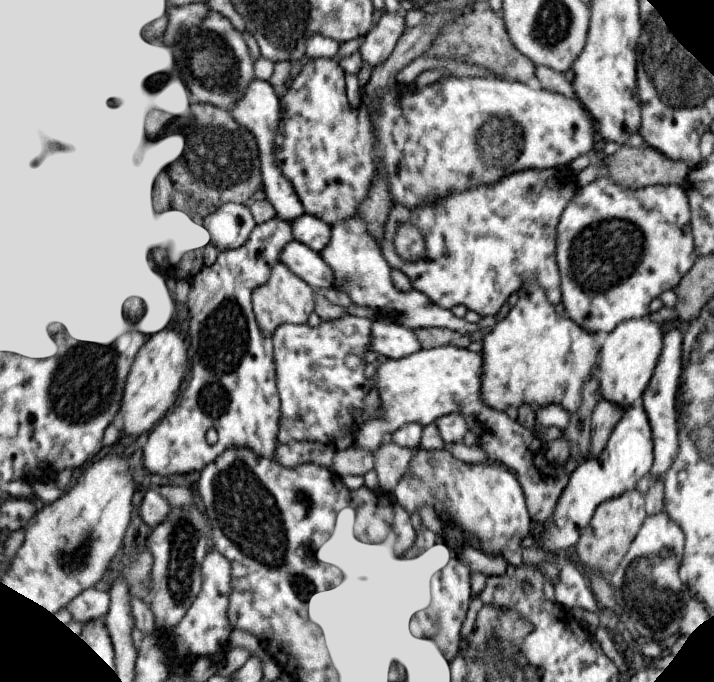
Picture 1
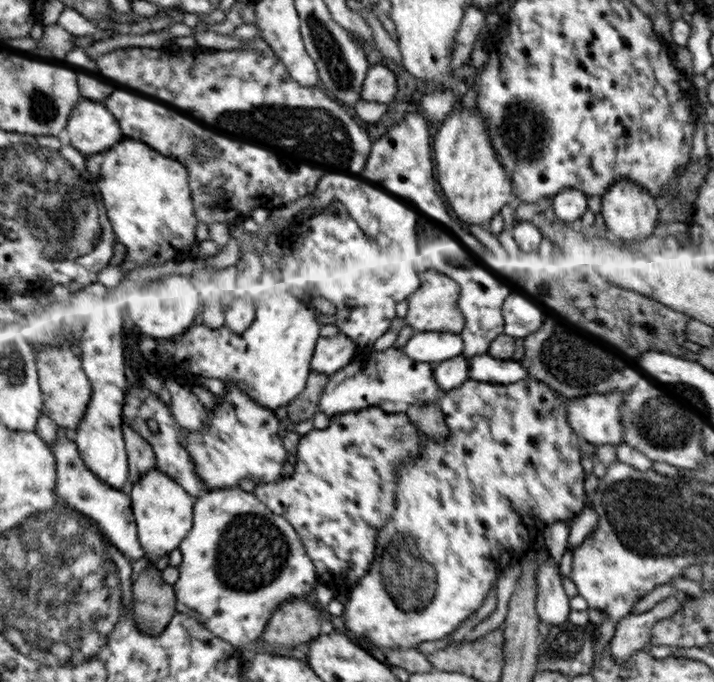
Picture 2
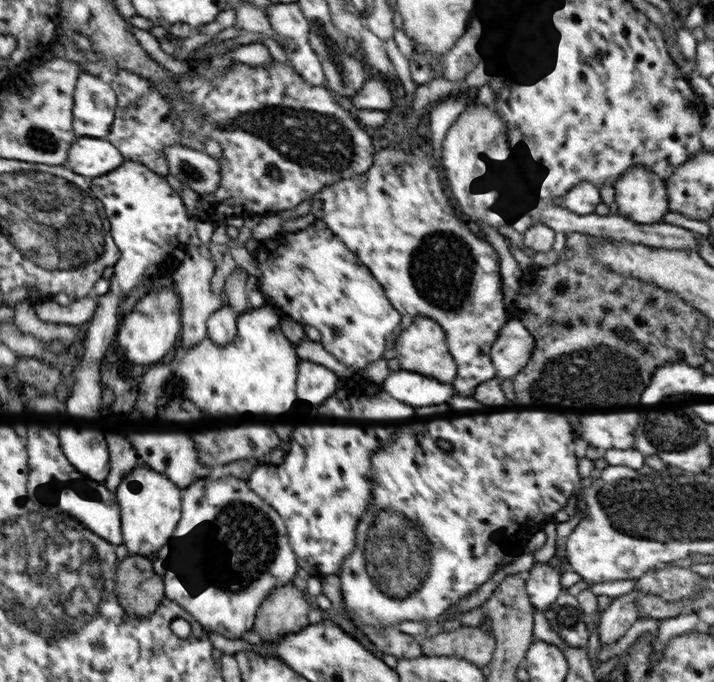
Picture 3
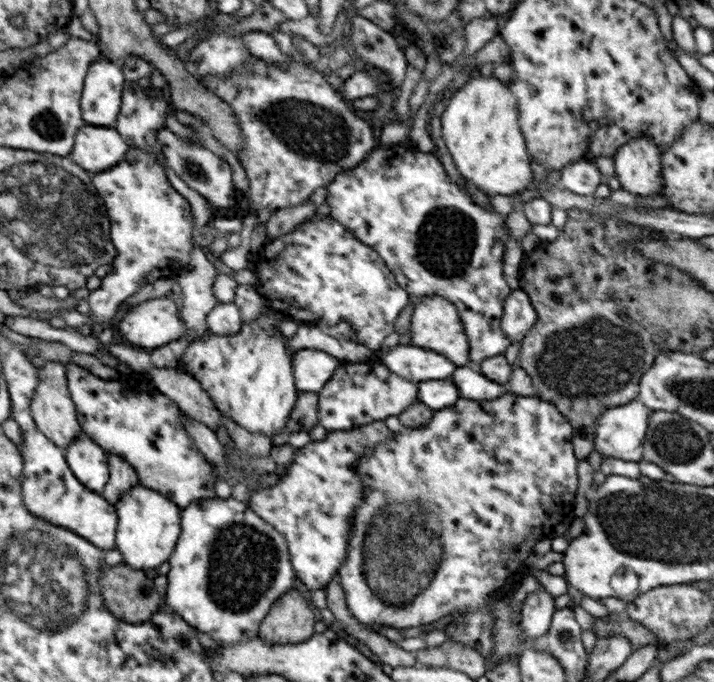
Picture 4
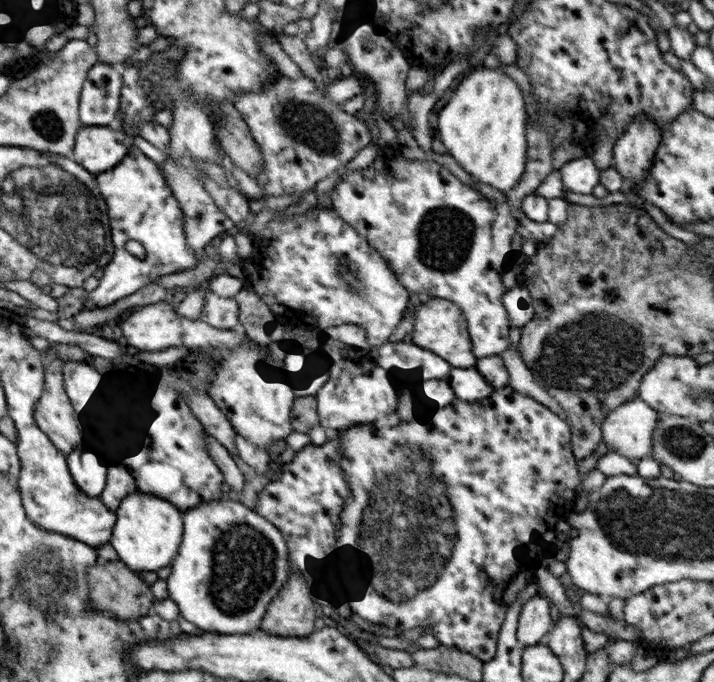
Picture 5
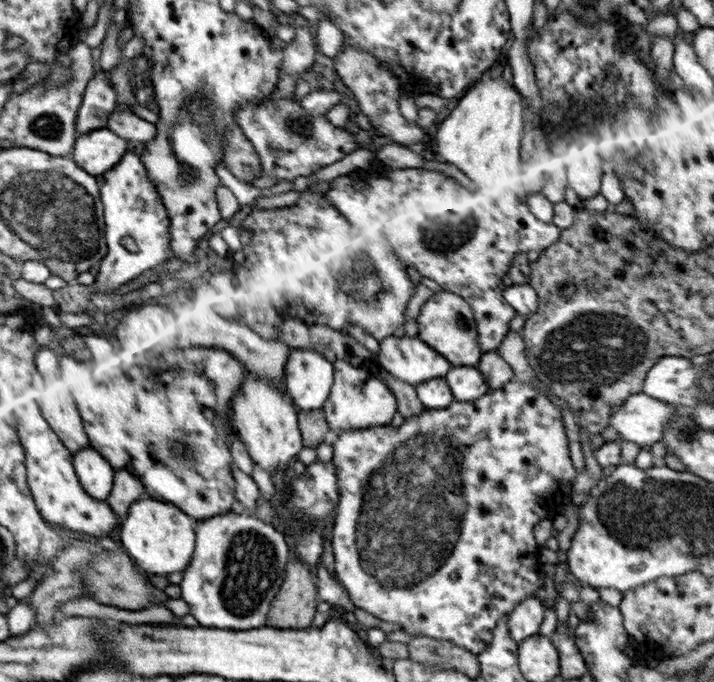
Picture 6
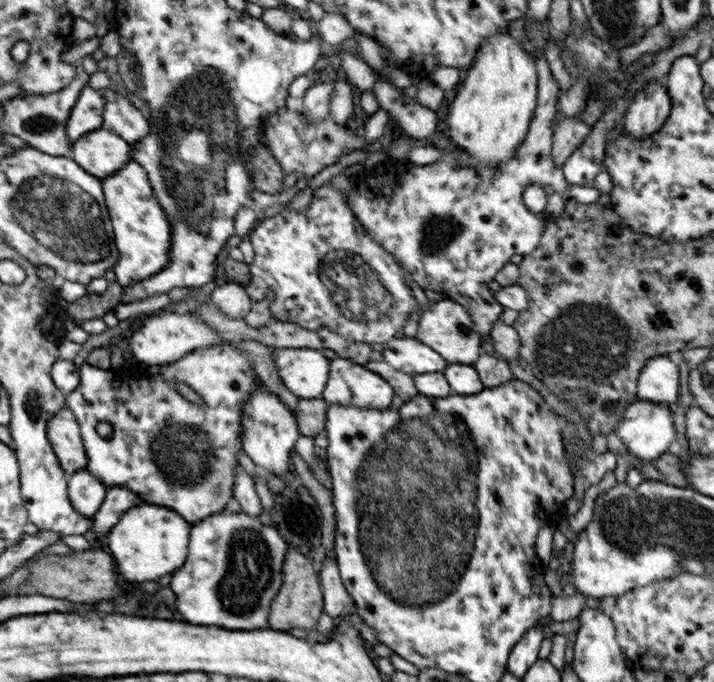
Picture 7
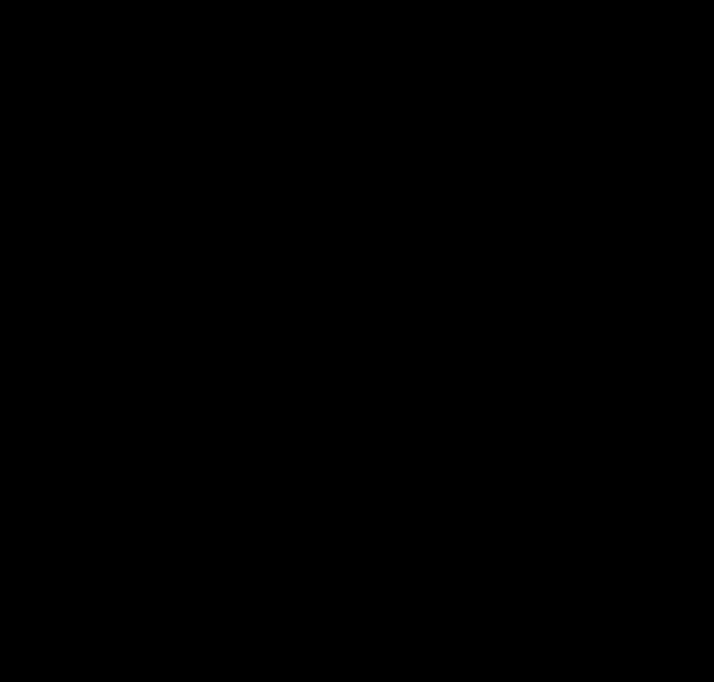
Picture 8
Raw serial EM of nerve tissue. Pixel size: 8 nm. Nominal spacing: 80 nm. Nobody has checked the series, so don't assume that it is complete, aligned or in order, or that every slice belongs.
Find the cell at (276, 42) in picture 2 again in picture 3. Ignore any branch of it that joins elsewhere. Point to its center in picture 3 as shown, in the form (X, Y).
(287, 20)

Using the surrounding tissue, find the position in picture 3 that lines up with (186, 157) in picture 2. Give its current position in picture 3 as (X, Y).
(178, 175)

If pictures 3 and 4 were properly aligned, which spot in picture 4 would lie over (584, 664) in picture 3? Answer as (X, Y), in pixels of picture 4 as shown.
(581, 681)

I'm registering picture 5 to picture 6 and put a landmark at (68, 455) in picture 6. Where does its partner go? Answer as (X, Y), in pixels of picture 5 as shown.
(61, 462)

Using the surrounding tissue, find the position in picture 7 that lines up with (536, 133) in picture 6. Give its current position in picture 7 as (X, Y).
(548, 118)

